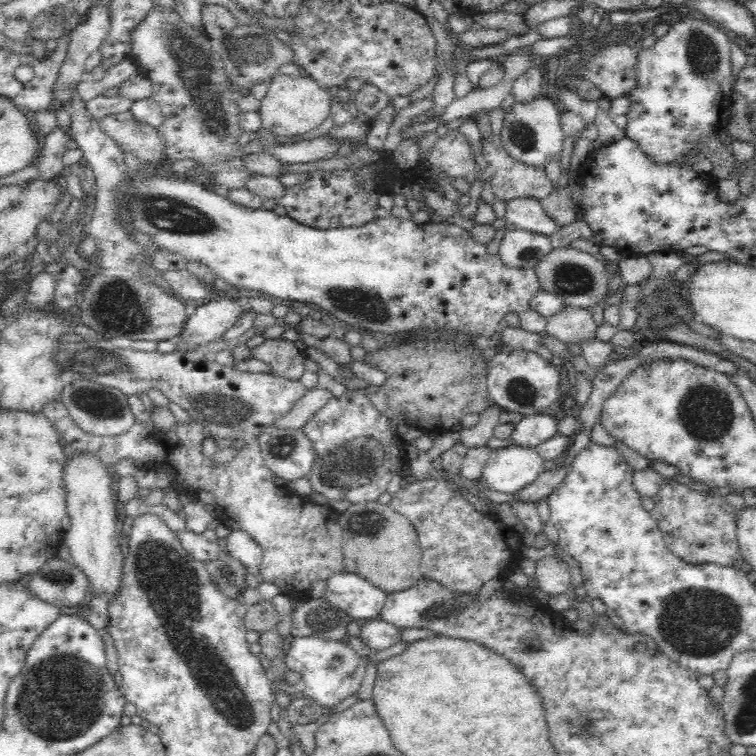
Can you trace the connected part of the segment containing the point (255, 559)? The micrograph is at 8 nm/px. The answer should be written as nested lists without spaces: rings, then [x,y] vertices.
[[[231,529],[225,540],[227,542],[226,548],[232,558],[236,558],[252,572],[258,571],[262,564],[263,550],[250,535],[240,529]]]

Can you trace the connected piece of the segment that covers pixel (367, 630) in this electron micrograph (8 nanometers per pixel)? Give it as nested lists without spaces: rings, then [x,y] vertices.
[[[374,618],[361,626],[360,640],[372,652],[386,650],[390,646],[401,642],[401,635],[404,629],[396,626],[395,624],[384,622],[382,619]]]

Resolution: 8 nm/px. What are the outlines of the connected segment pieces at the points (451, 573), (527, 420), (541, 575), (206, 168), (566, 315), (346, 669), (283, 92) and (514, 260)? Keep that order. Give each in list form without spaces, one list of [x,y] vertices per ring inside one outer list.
[[[445,479],[412,481],[406,488],[386,497],[386,503],[398,514],[403,514],[414,525],[421,546],[421,573],[423,578],[436,581],[453,593],[474,593],[485,582],[494,578],[508,579],[509,574],[520,569],[523,560],[521,534],[514,526],[507,525],[497,514],[478,511],[464,492]]]
[[[545,413],[525,416],[513,424],[514,430],[509,442],[534,449],[557,433],[557,421],[557,416]]]
[[[544,556],[535,561],[535,580],[540,590],[548,594],[562,594],[570,588],[570,570],[564,559]]]
[[[154,4],[146,18],[142,18],[142,22],[130,30],[128,43],[130,43],[128,60],[136,62],[145,74],[154,72],[151,97],[159,104],[164,115],[163,123],[157,131],[163,140],[166,156],[170,161],[195,160],[195,166],[201,168],[200,181],[210,188],[214,186],[226,187],[228,190],[244,188],[246,183],[258,174],[247,166],[249,154],[242,151],[244,146],[238,140],[243,130],[239,123],[239,114],[242,111],[238,107],[237,99],[240,96],[251,95],[251,90],[242,88],[231,92],[225,71],[227,61],[224,48],[213,42],[204,29],[190,26],[175,9],[166,9]]]
[[[566,306],[558,314],[547,318],[545,334],[568,346],[580,346],[596,338],[597,325],[592,316],[592,310]]]
[[[317,636],[292,637],[284,652],[286,666],[302,674],[306,686],[304,695],[318,701],[324,709],[335,707],[359,690],[366,672],[367,661],[340,640],[326,640]]]
[[[278,74],[270,79],[266,96],[258,110],[263,129],[275,136],[301,136],[316,130],[330,114],[330,94],[312,77]]]
[[[516,228],[506,232],[497,254],[508,267],[535,269],[555,247],[544,234]]]

